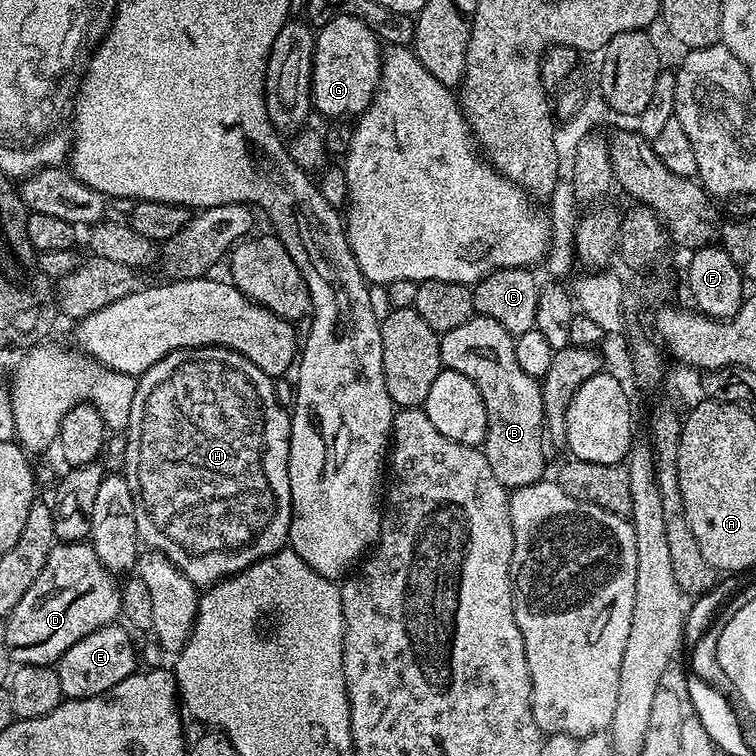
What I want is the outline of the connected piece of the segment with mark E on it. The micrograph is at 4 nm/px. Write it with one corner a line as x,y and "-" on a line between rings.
123,623
107,624
74,642
70,650
60,655
55,665
58,682
62,682
62,694
69,700
94,698
106,690
118,686
122,678
132,675
138,668
138,648
132,645
133,633

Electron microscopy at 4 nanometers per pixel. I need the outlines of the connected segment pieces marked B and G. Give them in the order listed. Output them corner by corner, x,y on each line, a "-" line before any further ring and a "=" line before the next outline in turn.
474,314
462,326
440,336
440,362
444,368
466,374
478,386
478,394
482,394
486,406
486,438
482,451
486,462
490,462
490,470
494,470
494,478
509,490
545,479
548,456
544,453
546,433
541,381
522,370
514,337
502,330
494,318
=
353,16
334,18
315,33
316,49
312,55
312,107
328,118
359,117
370,106
380,85
382,41

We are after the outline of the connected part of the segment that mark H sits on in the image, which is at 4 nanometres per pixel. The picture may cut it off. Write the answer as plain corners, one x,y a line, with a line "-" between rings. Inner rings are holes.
180,348
166,354
150,370
146,370
136,381
134,402
130,406
130,422
122,435
126,442
126,454
122,475
129,484
133,496
134,514
137,520
137,535
151,551
160,552
169,559
197,586
211,586
227,576
238,574
267,556
281,551
288,544
288,531
292,521
292,499
290,498
290,430
292,418
287,407
279,404
275,397
273,377
267,376
250,358
229,348

